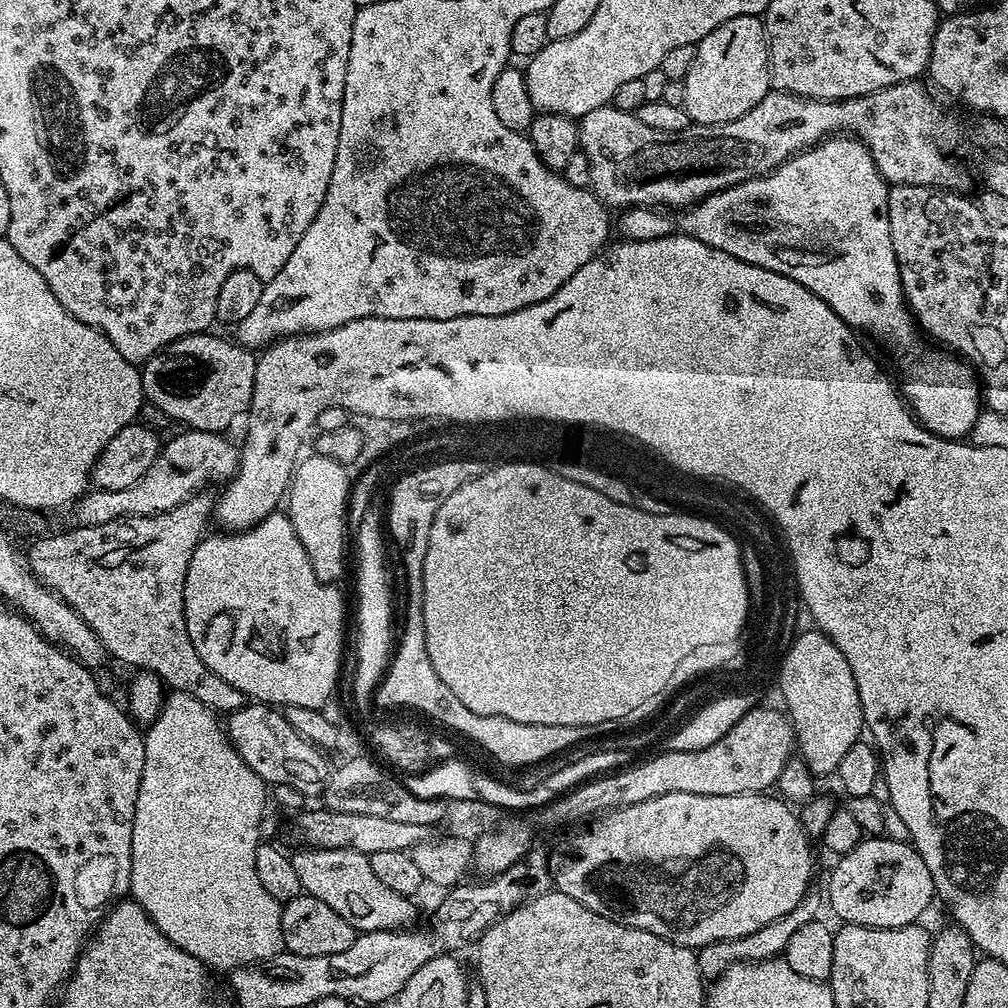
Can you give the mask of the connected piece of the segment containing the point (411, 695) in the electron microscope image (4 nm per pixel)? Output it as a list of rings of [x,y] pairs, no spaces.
[[[419,595],[408,600],[408,609],[404,612],[404,633],[399,633],[400,656],[392,659],[396,668],[392,668],[392,676],[387,682],[380,682],[382,691],[375,696],[375,703],[385,704],[388,708],[417,708],[425,712],[432,720],[445,724],[452,732],[473,740],[480,748],[485,748],[500,764],[509,764],[512,768],[524,768],[527,764],[540,764],[584,739],[592,740],[598,732],[597,725],[590,726],[542,726],[514,722],[501,716],[483,716],[474,714],[454,694],[450,694],[450,686],[438,678],[438,670],[430,662],[430,654],[426,650],[426,630],[424,629],[424,606]]]

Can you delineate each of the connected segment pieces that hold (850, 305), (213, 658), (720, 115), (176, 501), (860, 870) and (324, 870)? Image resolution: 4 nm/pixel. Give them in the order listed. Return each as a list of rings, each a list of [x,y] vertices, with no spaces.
[[[837,134],[827,140],[821,140],[820,143],[815,144],[806,152],[799,152],[796,156],[792,156],[782,167],[775,168],[767,176],[759,176],[753,180],[735,184],[732,188],[715,192],[702,200],[697,200],[695,204],[679,213],[679,231],[685,236],[693,236],[698,242],[709,244],[711,248],[722,250],[742,262],[750,262],[754,266],[762,266],[766,270],[774,270],[778,274],[788,276],[794,282],[806,286],[806,290],[818,294],[818,298],[822,298],[822,302],[826,302],[826,306],[830,306],[830,310],[834,310],[834,314],[838,314],[838,318],[842,318],[842,322],[846,322],[857,333],[865,334],[864,332],[869,332],[870,335],[877,336],[896,355],[896,364],[900,367],[901,378],[904,379],[902,382],[899,381],[898,388],[906,401],[907,407],[912,415],[916,417],[918,423],[928,429],[929,432],[933,432],[935,436],[940,436],[943,440],[960,440],[971,433],[973,426],[976,424],[976,419],[979,418],[982,411],[980,381],[972,365],[965,362],[961,357],[949,354],[944,350],[937,350],[935,347],[925,343],[921,333],[918,331],[918,325],[911,310],[904,302],[904,291],[900,285],[900,275],[898,274],[898,262],[894,258],[894,246],[890,242],[888,189],[889,185],[876,168],[874,158],[868,153],[868,147],[861,140],[857,140],[847,134]]]
[[[283,511],[272,512],[252,528],[224,535],[228,536],[201,539],[192,552],[192,561],[188,563],[188,572],[184,575],[184,621],[190,642],[194,642],[194,650],[198,650],[198,658],[202,658],[202,662],[206,662],[206,666],[210,666],[218,678],[226,678],[226,682],[230,682],[230,686],[234,686],[249,701],[269,706],[310,706],[323,709],[324,703],[331,698],[336,688],[336,679],[340,676],[340,659],[344,656],[343,594],[336,584],[323,584],[318,574],[314,574],[314,566],[310,566],[310,558],[294,530],[292,519]]]
[[[739,16],[722,22],[706,38],[696,45],[696,57],[690,62],[690,70],[684,76],[683,106],[690,114],[693,124],[721,124],[742,118],[770,91],[768,75],[768,35],[764,32],[764,22],[760,16]]]
[[[180,430],[169,444],[167,441],[161,447],[160,457],[156,459],[154,466],[150,466],[150,470],[146,470],[146,474],[134,486],[126,490],[88,490],[78,502],[69,503],[65,507],[68,509],[64,512],[63,527],[89,528],[126,516],[154,516],[157,512],[169,512],[197,495],[208,479],[227,481],[236,475],[240,457],[237,445],[227,444],[224,438],[219,432]]]
[[[865,838],[854,850],[839,857],[828,880],[828,900],[844,924],[871,928],[897,928],[915,924],[931,906],[936,887],[926,870],[926,862],[902,840]]]
[[[309,848],[291,853],[298,882],[307,895],[326,902],[330,910],[342,914],[357,933],[394,932],[407,929],[416,920],[416,908],[407,896],[389,890],[374,874],[368,856],[353,848]]]

